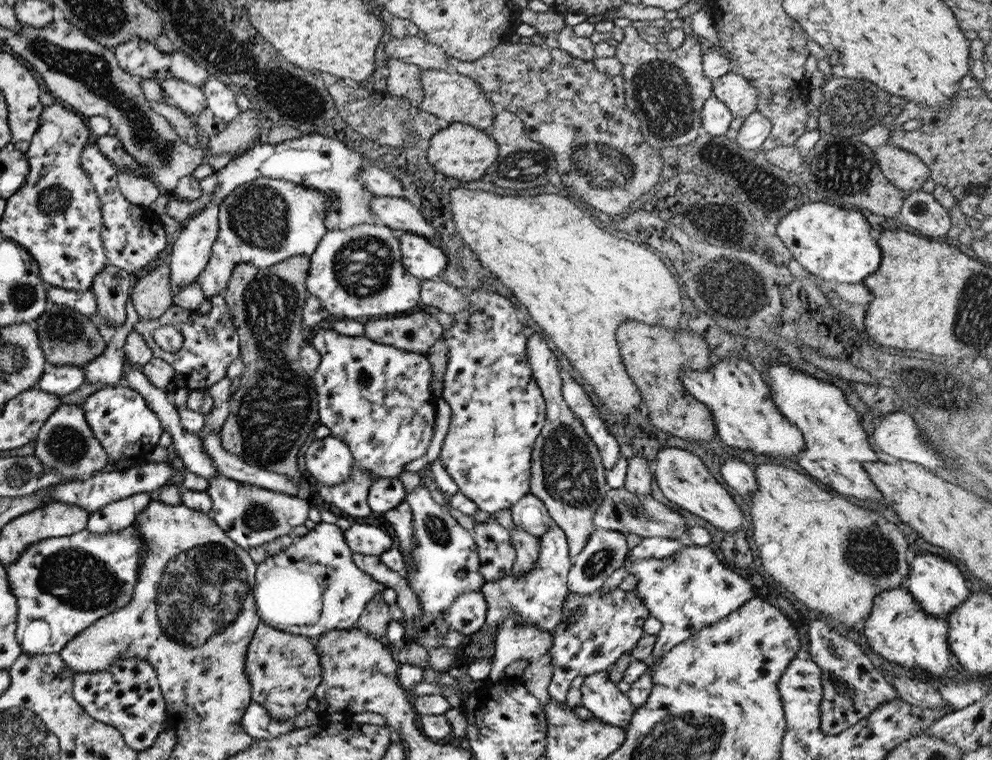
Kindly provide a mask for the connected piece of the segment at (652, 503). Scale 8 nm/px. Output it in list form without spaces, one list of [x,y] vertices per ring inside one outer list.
[[[623,487],[609,489],[603,496],[601,504],[594,510],[592,525],[594,530],[610,530],[623,534],[637,534],[645,538],[675,538],[684,540],[687,526],[685,518],[669,509],[667,506],[657,502],[649,493],[648,495],[638,495],[625,490]]]

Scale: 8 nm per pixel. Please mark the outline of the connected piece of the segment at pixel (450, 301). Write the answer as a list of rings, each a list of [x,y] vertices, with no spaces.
[[[438,279],[420,281],[419,303],[423,306],[433,306],[447,314],[455,314],[466,310],[465,289],[458,289]]]

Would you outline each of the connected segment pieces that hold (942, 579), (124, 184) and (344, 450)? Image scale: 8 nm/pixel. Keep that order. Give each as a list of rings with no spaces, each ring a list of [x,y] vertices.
[[[915,554],[911,564],[909,564],[909,576],[906,580],[909,594],[913,596],[913,600],[931,616],[935,618],[945,619],[950,610],[961,604],[967,596],[969,596],[968,585],[957,566],[951,564],[947,560],[935,556],[935,554]]]
[[[117,171],[116,179],[119,192],[124,196],[124,199],[139,207],[147,207],[160,193],[153,180],[129,171]]]
[[[334,436],[314,438],[307,447],[304,458],[307,472],[317,483],[331,486],[350,477],[353,464],[350,450],[343,441]]]

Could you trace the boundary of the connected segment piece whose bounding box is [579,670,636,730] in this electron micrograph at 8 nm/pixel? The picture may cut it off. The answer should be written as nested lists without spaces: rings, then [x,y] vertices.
[[[602,670],[584,676],[580,684],[580,706],[591,712],[599,721],[625,730],[636,709],[626,696],[617,690],[616,683],[608,678],[608,671]]]

